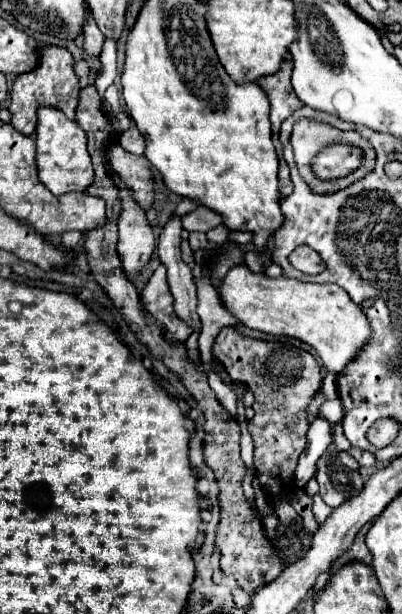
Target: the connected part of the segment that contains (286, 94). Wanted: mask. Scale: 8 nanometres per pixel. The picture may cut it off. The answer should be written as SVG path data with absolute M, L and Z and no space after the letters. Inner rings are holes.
M287 52L279 70L271 76L263 76L257 80L257 84L265 90L269 102L271 102L271 128L273 128L273 144L277 148L281 148L279 144L279 126L281 122L291 116L295 110L299 110L303 106L303 102L297 98L297 94L293 94L291 88L291 70L293 70L293 60L291 54Z

